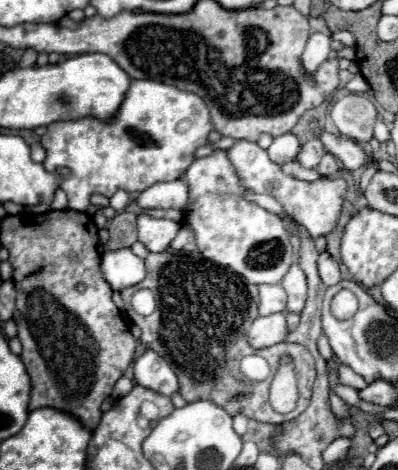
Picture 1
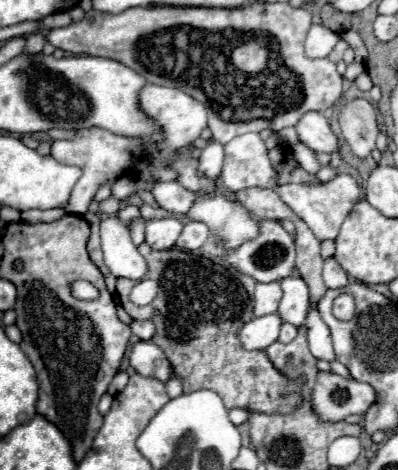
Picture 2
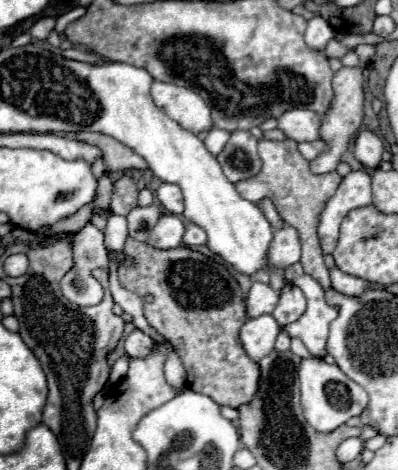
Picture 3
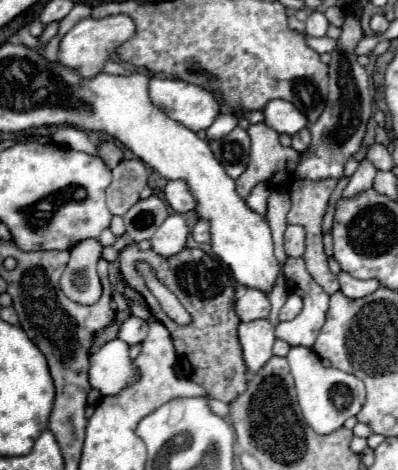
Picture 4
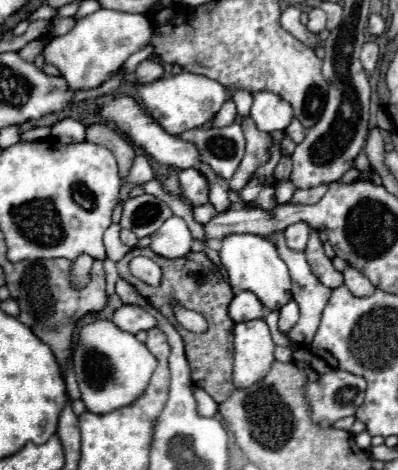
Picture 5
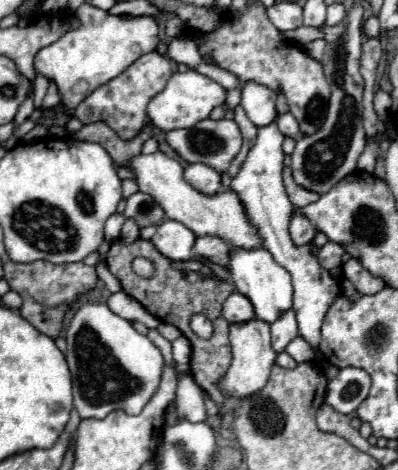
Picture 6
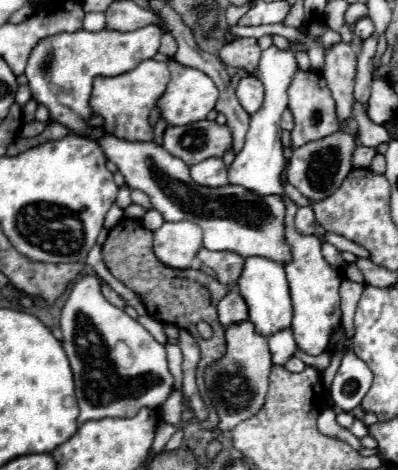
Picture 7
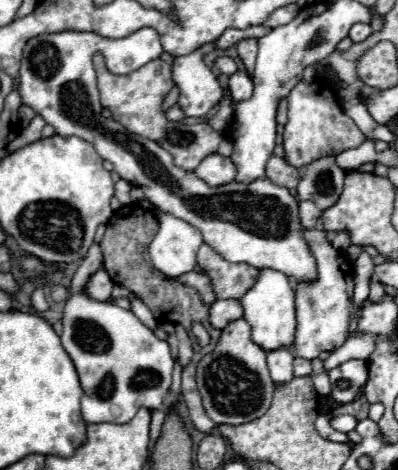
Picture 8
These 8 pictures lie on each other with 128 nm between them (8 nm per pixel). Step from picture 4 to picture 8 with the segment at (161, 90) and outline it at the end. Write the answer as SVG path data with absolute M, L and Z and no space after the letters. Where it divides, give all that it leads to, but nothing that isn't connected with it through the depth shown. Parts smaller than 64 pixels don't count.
M204 44L192 54L178 56L172 66L172 76L180 88L178 104L188 118L202 118L222 98L222 86L214 72L206 66L204 56L214 50L214 44Z

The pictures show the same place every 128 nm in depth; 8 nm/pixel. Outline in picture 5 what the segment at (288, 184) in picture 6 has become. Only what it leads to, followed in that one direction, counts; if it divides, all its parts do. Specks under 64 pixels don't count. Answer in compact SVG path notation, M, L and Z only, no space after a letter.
M324 184L316 186L316 188L308 188L308 190L296 190L294 196L292 196L292 202L296 202L296 204L316 204L324 196L326 190L328 188Z

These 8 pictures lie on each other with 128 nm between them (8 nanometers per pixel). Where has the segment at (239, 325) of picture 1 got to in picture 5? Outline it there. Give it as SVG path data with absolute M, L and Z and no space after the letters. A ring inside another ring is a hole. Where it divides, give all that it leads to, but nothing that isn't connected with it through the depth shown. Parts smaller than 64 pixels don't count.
M134 248L134 250L130 250L120 262L116 262L116 268L118 268L120 278L128 280L138 290L138 294L144 296L182 334L184 344L186 344L186 356L188 356L190 368L194 372L200 372L200 374L212 372L212 382L194 382L194 386L206 390L218 404L224 402L234 390L234 384L232 384L232 328L234 328L234 322L228 316L228 304L232 302L234 292L232 292L230 284L222 278L220 270L202 252L170 260L170 258L162 258L162 256L154 254L150 248ZM134 256L148 256L162 268L160 286L150 286L150 284L142 282L142 280L138 280L138 278L134 278L130 274L128 262ZM174 302L184 306L184 308L188 308L188 310L200 312L208 320L208 330L204 334L192 334L186 328L182 328L176 322L176 316L174 316L174 310L172 310Z

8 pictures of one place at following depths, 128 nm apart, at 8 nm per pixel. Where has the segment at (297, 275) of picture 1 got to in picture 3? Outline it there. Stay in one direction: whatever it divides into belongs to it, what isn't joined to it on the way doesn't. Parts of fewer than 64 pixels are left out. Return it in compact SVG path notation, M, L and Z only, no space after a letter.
M286 284L284 290L280 292L280 302L278 302L276 310L272 312L272 316L276 318L276 322L280 326L284 326L284 324L298 320L304 314L304 308L306 308L306 300L304 300L304 294L300 292L300 288Z

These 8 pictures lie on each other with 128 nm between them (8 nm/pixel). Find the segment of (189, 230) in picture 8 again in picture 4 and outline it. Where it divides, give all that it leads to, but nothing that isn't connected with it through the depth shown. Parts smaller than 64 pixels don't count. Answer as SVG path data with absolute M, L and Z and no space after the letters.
M170 214L168 220L164 220L164 224L154 232L150 242L156 254L168 258L178 254L186 246L186 238L188 238L188 226L184 218L180 214Z

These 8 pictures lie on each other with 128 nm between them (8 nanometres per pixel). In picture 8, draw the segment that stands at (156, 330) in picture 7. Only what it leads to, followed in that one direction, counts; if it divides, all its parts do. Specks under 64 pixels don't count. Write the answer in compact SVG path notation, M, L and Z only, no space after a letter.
M130 296L130 310L134 312L134 316L144 324L144 326L148 326L150 330L154 330L154 326L156 326L156 320L154 320L154 316L152 316L152 312L146 308L146 304L140 300L140 298L136 298L136 296Z

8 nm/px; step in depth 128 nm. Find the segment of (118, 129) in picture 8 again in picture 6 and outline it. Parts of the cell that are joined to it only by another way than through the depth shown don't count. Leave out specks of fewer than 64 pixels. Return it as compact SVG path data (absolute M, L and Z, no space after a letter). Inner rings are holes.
M84 2L74 12L74 16L80 20L80 26L76 30L66 32L58 42L42 48L34 60L36 74L46 76L58 86L60 110L66 116L72 116L74 108L98 86L122 74L140 56L154 52L160 42L158 38L160 28L156 20L150 16L140 16L140 18L112 16L88 2ZM164 152L136 154L128 162L128 170L134 172L140 192L150 194L162 206L166 218L182 222L196 236L216 236L216 238L228 242L232 248L242 248L242 250L254 250L254 248L262 246L262 238L258 234L258 228L250 222L250 218L244 210L244 204L240 202L240 198L234 190L218 192L214 196L196 192L184 180L182 164L174 158L168 158Z

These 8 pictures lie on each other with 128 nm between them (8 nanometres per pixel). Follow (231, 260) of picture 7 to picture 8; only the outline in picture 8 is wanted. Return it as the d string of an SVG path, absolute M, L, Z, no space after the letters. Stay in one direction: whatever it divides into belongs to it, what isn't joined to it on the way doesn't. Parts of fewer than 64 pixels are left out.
M208 244L200 246L198 266L210 276L216 298L240 300L258 280L260 270L248 264L232 264L214 252Z

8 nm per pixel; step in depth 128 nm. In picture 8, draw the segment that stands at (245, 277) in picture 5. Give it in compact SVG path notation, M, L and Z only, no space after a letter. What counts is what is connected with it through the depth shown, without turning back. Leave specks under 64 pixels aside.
M260 270L260 280L240 300L240 304L244 308L244 320L252 326L252 340L264 352L294 346L294 334L296 334L294 296L296 296L296 292L292 290L290 280L282 272Z

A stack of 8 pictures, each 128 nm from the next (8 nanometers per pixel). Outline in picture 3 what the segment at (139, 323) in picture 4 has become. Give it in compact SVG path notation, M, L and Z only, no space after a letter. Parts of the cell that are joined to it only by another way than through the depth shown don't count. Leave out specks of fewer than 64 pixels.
M134 330L132 334L126 336L124 348L126 348L126 354L128 354L130 358L148 356L148 352L152 350L152 340L150 340L142 330Z

